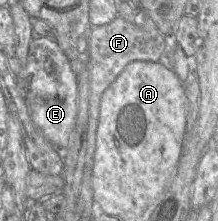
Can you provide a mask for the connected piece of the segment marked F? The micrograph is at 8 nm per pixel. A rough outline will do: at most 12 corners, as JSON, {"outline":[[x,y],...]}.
{"outline":[[151,18],[93,26],[86,169],[103,92],[133,61],[159,62],[166,37]]}

